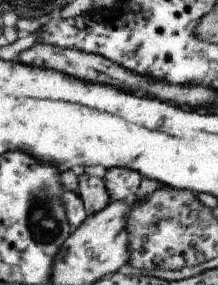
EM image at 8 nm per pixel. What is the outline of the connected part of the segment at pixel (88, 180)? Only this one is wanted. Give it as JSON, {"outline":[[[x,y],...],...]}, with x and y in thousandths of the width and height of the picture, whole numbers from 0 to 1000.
{"outline":[[[358,600],[362,656],[353,684],[385,716],[394,761],[472,740],[509,709],[477,635],[408,607]]]}

